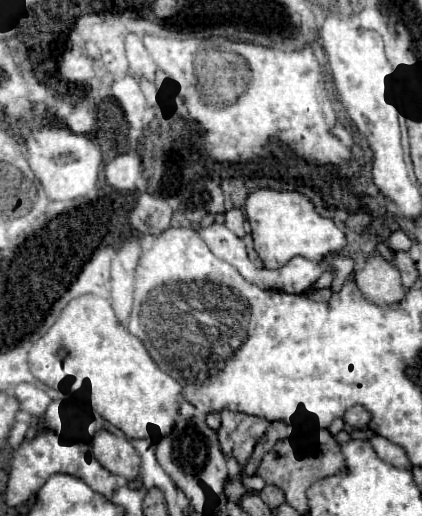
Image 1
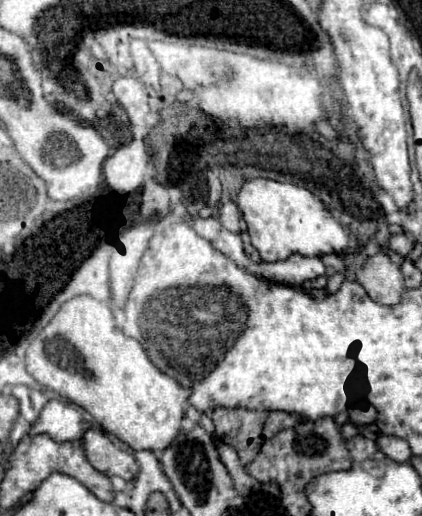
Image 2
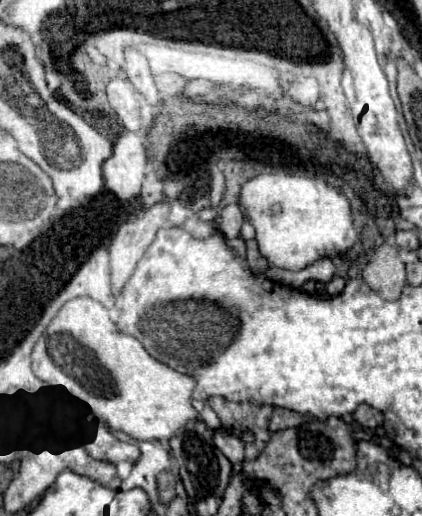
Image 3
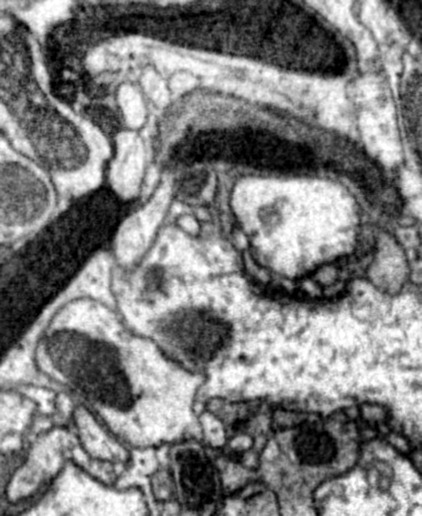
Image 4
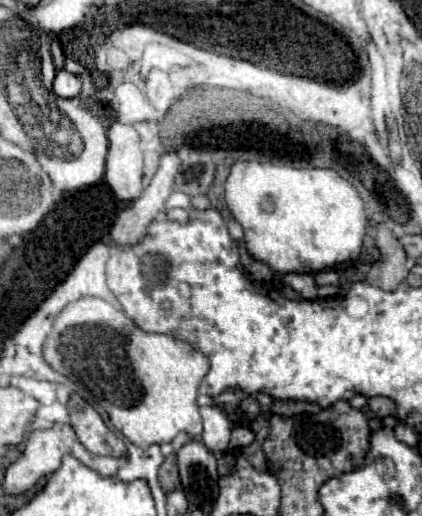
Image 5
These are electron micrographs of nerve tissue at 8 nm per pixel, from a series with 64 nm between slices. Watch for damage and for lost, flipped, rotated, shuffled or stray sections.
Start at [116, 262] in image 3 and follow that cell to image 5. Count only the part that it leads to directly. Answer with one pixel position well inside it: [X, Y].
[131, 229]

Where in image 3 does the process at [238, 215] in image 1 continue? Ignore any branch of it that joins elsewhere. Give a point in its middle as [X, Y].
[232, 222]

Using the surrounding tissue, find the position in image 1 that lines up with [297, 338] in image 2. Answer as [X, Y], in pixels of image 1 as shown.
[295, 346]

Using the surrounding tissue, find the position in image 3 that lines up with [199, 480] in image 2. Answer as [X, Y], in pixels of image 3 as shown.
[204, 467]

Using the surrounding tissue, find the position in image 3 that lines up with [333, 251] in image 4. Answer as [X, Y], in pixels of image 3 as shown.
[335, 249]

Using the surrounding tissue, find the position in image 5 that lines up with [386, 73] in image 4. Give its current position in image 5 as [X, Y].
[387, 72]

